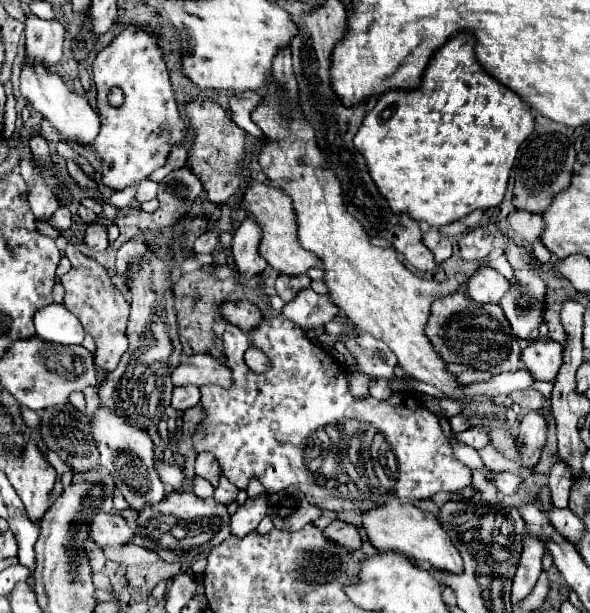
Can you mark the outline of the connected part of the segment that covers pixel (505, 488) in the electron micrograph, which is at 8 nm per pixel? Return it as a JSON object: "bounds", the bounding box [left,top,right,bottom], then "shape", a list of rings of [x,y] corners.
{"bounds":[495,472,523,494],"shape":[[[509,472],[495,474],[495,486],[503,494],[515,494],[521,484],[523,484],[523,478],[521,476],[515,476],[515,474],[509,474]]]}

